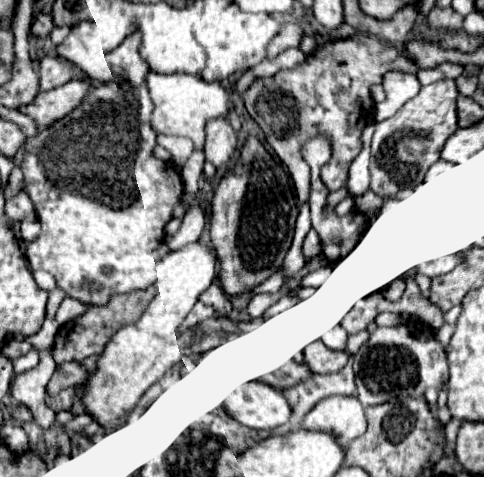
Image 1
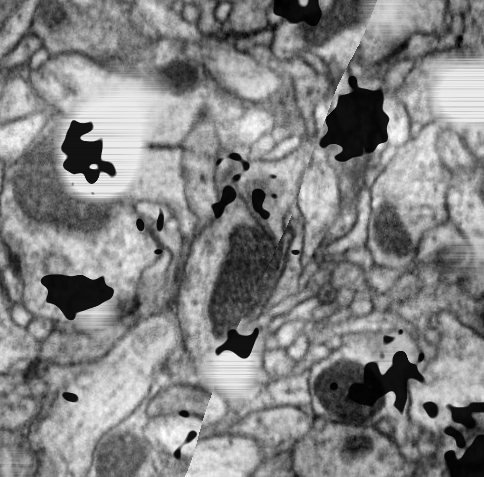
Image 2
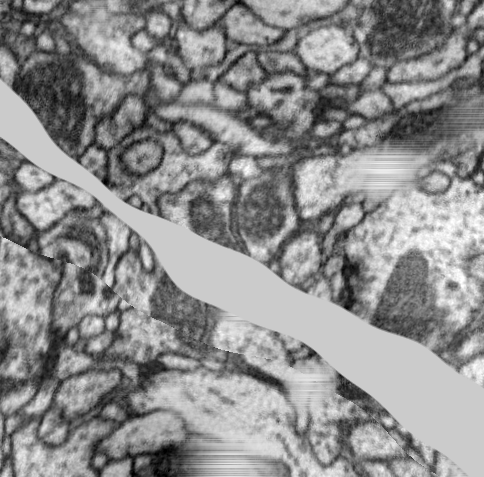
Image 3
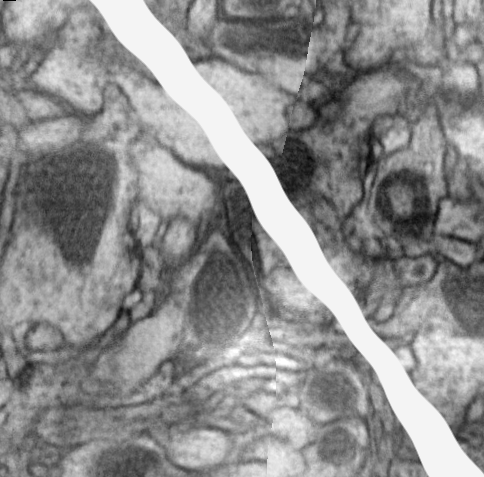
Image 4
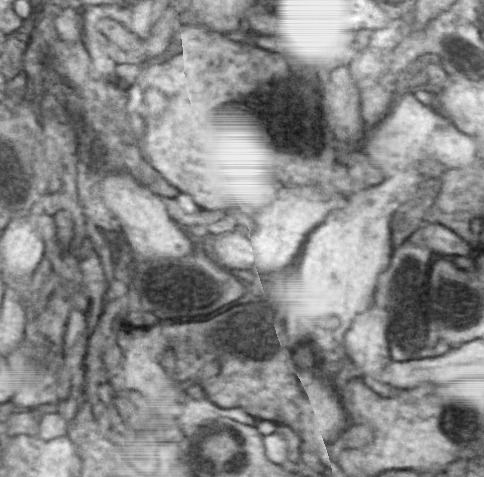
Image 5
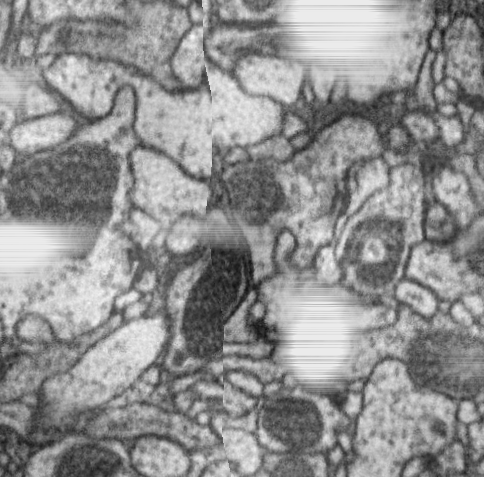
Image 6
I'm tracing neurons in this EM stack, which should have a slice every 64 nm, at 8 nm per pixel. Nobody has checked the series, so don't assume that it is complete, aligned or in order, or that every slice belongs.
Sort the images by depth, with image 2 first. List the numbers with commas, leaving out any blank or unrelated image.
2, 1, 6, 4, 5, 3

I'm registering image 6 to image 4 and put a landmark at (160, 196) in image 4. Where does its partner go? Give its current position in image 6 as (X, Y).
(162, 204)

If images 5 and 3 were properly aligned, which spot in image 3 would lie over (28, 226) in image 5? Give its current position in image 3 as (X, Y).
(352, 60)

